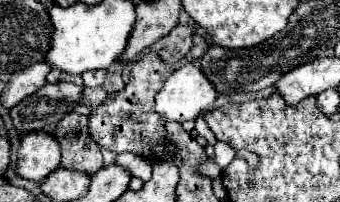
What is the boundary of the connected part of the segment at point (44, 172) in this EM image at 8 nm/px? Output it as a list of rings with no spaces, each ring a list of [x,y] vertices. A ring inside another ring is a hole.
[[[29,133],[21,137],[21,147],[17,151],[17,177],[43,181],[51,171],[61,163],[61,151],[53,141],[53,135],[47,133]]]

